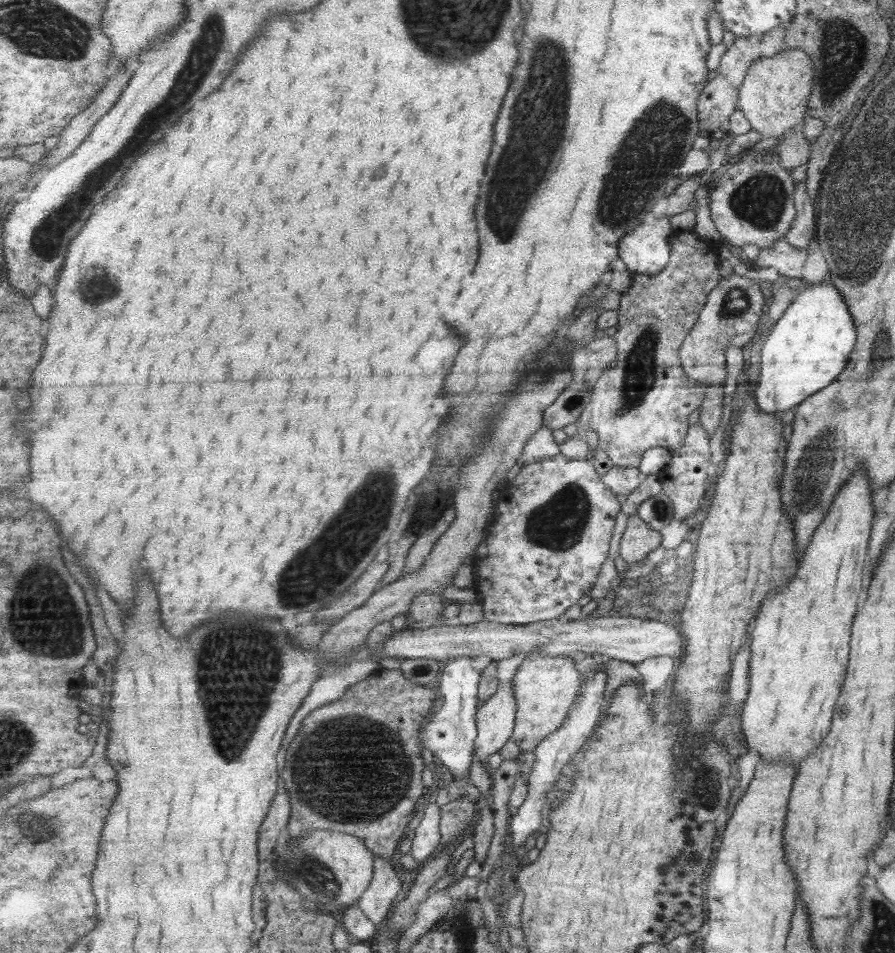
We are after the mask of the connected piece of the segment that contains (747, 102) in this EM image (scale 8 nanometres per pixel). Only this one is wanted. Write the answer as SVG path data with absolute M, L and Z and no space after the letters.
M786 48L772 58L757 58L748 67L746 76L739 86L738 108L745 114L751 127L763 135L764 138L780 136L787 130L801 126L803 120L808 116L808 101L812 92L814 77L812 59L803 50Z

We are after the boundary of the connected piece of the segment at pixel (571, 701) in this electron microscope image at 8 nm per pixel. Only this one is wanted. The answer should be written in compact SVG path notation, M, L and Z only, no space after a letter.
M532 652L519 668L518 674L513 680L519 704L513 739L523 748L524 752L535 752L538 746L541 746L541 743L546 741L546 738L560 730L568 721L570 711L575 708L577 701L581 698L586 676L583 676L578 671L576 662L572 657L572 655L553 656L545 652Z

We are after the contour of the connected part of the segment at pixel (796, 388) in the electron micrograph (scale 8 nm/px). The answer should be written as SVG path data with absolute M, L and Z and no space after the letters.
M832 282L808 284L774 324L760 350L760 376L754 392L766 414L795 409L811 394L833 384L856 342L856 323L840 291Z

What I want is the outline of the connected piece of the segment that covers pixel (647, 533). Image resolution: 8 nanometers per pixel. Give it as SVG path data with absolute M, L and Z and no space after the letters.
M637 512L630 519L621 545L621 556L629 563L645 562L664 542L662 532L651 527Z

